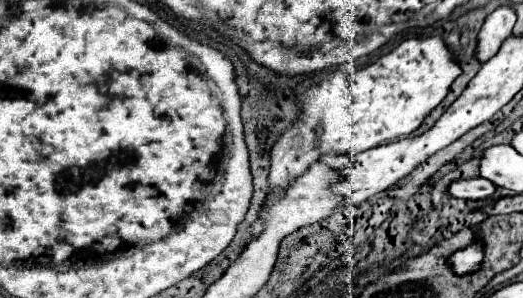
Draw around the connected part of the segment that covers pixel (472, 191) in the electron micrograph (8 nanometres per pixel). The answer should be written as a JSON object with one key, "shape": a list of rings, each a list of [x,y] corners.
{"shape":[[[477,177],[477,179],[457,179],[449,185],[447,193],[455,199],[469,199],[469,201],[479,201],[479,199],[487,199],[489,195],[493,195],[495,185],[491,185],[487,179]]]}

